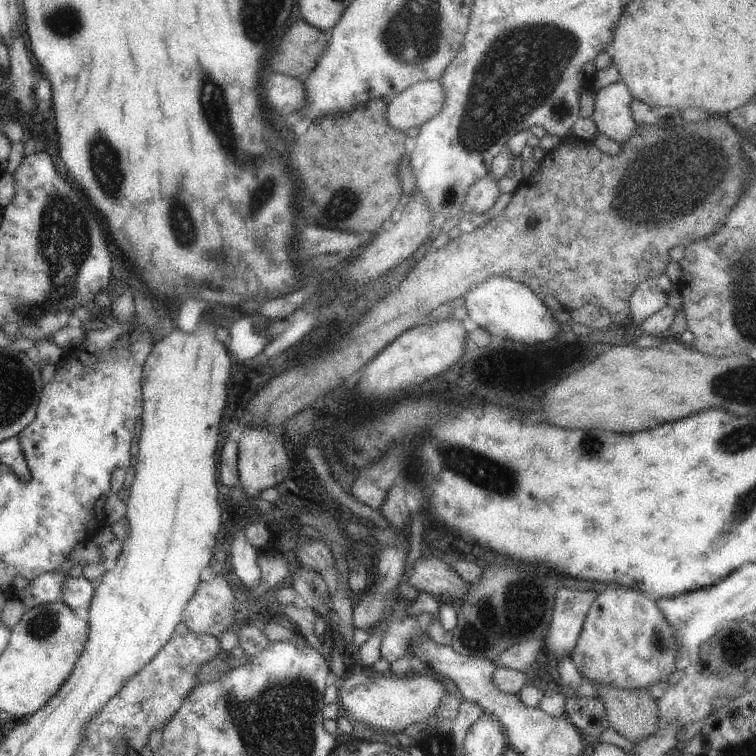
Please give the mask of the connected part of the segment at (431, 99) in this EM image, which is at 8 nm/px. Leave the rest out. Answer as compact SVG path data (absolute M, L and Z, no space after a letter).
M436 80L421 81L397 94L383 98L385 120L395 130L405 132L427 122L443 106L443 90Z

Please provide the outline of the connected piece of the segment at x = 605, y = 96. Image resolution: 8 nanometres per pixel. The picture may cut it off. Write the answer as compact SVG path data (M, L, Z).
M621 81L610 83L594 91L593 113L590 118L597 132L619 145L625 144L637 130L629 104L633 96Z

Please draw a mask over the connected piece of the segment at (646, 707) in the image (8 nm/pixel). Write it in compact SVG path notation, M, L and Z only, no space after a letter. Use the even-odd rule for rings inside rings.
M591 684L596 698L605 706L608 726L619 736L637 744L659 730L656 702L649 694L648 688L619 690L609 684Z

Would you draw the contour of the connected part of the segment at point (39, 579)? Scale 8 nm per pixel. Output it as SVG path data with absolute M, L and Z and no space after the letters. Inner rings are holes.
M49 571L35 576L29 581L22 597L15 597L23 604L25 609L38 604L55 602L59 600L61 586L65 575L61 572Z

